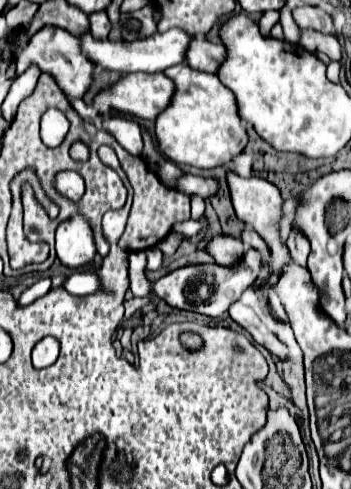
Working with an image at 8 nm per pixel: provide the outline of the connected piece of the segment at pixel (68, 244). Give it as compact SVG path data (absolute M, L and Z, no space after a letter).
M71 218L61 222L55 240L57 258L69 268L79 268L95 258L93 232L85 218Z

